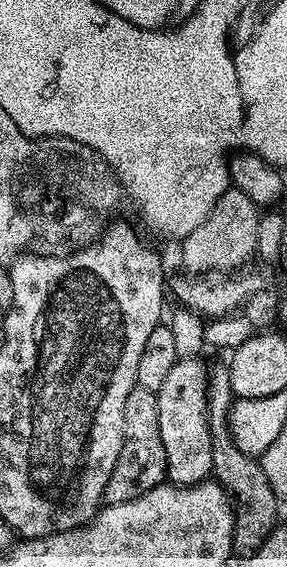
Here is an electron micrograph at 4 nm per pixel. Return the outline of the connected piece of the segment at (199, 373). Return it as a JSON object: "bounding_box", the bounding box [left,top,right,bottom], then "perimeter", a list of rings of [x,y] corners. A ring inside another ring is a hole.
{"bounding_box":[156,356,213,487],"perimeter":[[[200,356],[180,358],[156,393],[159,435],[163,435],[163,451],[167,455],[167,477],[178,487],[198,484],[213,471],[213,440],[209,430],[211,373],[201,361]]]}

